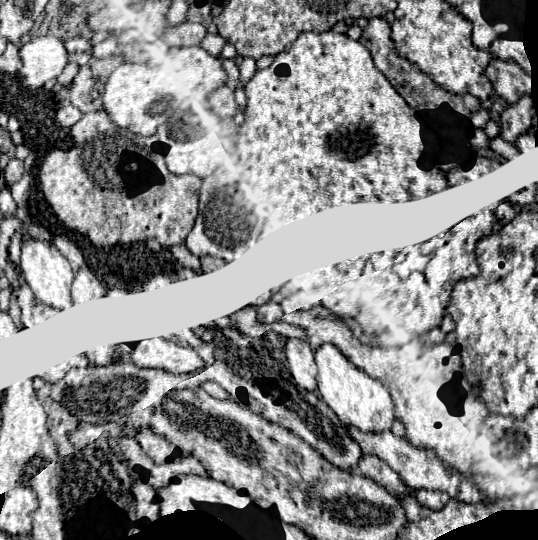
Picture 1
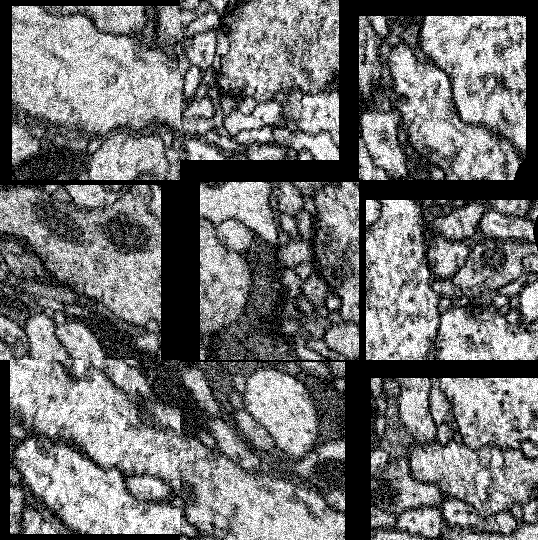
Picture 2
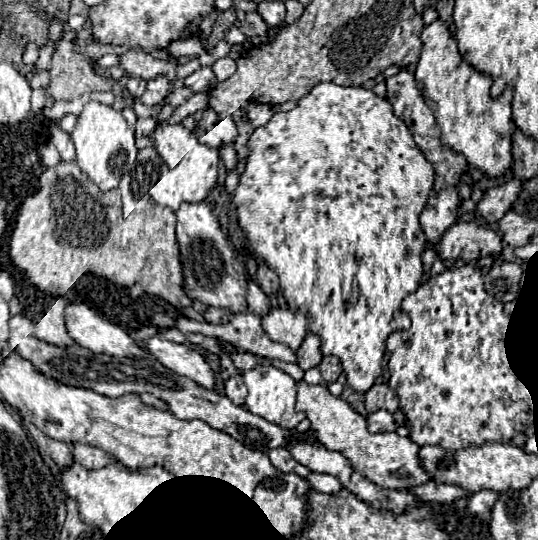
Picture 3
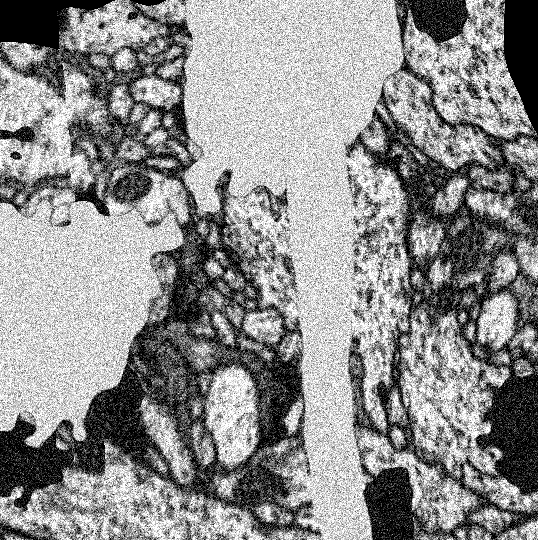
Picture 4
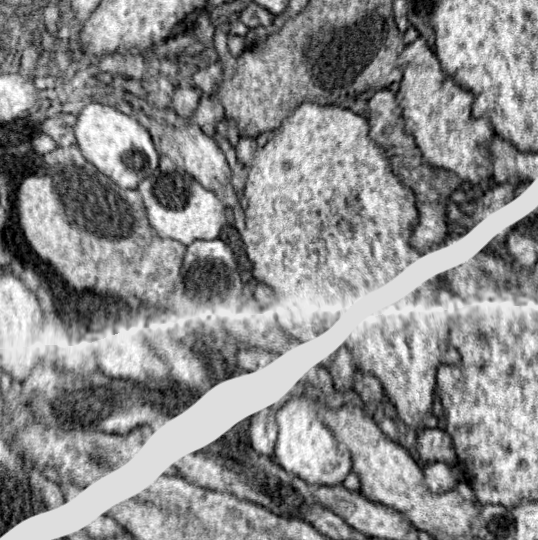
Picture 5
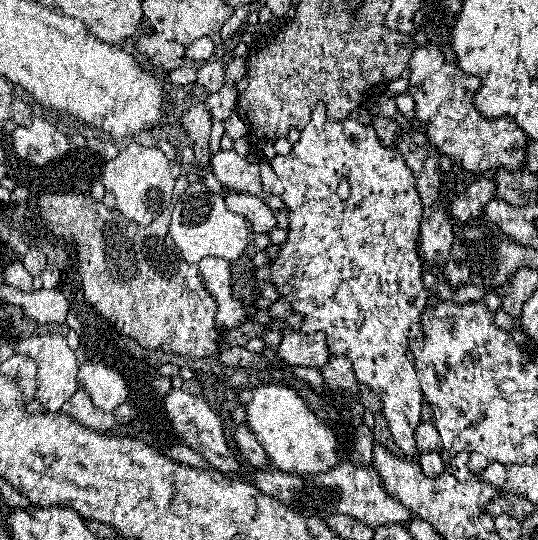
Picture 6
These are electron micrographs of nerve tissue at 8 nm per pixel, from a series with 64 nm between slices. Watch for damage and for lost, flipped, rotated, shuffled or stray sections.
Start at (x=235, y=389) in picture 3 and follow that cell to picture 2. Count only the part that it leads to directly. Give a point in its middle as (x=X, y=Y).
(x=257, y=435)

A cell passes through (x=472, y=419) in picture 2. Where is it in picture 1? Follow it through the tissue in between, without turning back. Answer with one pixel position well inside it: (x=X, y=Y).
(x=535, y=324)

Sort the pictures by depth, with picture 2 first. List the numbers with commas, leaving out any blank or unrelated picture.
2, 4, 6, 3, 5, 1

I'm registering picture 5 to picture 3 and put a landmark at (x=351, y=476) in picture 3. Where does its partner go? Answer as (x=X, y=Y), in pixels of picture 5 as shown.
(x=420, y=539)

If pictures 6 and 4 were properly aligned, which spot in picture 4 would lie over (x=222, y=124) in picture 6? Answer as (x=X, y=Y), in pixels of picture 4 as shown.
(x=143, y=109)

